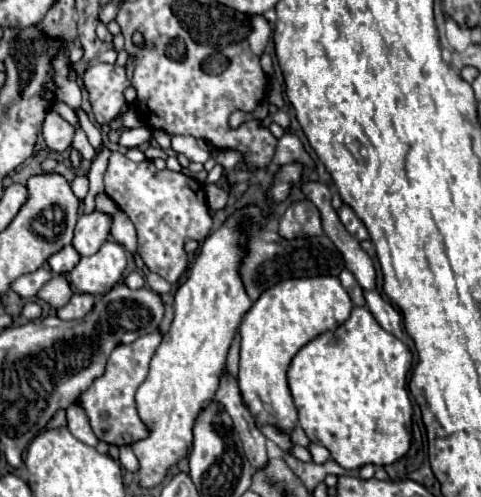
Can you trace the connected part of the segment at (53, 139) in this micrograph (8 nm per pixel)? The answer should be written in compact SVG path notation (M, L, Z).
M55 111L47 113L45 123L43 123L43 137L45 137L49 149L63 153L71 145L73 133L75 133L75 125L61 119Z

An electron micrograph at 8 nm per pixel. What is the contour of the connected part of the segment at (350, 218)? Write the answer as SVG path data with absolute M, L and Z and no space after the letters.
M343 205L343 207L339 209L339 219L341 219L341 223L345 225L345 229L347 229L357 241L369 239L369 233L367 233L363 221L355 215L355 211L353 211L349 205Z

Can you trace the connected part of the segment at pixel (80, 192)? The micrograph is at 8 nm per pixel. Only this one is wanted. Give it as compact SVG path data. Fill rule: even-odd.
M77 175L77 179L71 183L71 187L73 187L75 195L83 201L83 199L85 199L85 195L87 195L87 189L89 189L89 181L87 181L87 177L85 177L85 175Z

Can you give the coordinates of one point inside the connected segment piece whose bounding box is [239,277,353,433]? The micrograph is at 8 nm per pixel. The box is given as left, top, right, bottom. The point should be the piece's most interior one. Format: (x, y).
(286, 317)

